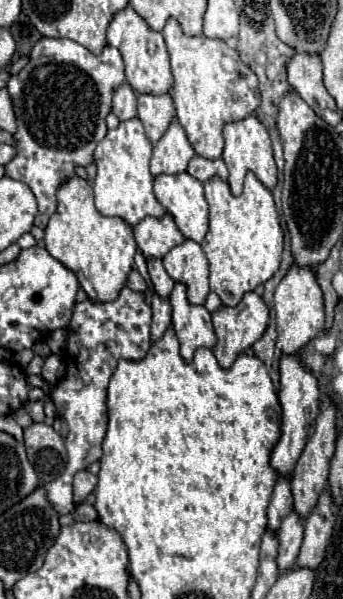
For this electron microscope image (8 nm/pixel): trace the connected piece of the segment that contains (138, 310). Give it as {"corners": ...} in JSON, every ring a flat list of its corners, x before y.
{"corners":[[126,286,112,302,84,300,74,304,74,314,70,326,66,328,68,334,66,354,64,354,66,378,58,382,50,392,50,400,56,404,58,414,68,422,70,428,66,436,68,466,58,480,46,484,48,500,60,514,68,514,74,510,74,500,72,500,74,474,102,458,102,440,108,424,104,400,110,376,114,374,118,360,122,358,142,360,146,356,150,344,150,320,152,312,144,300,144,294,132,292]]}

